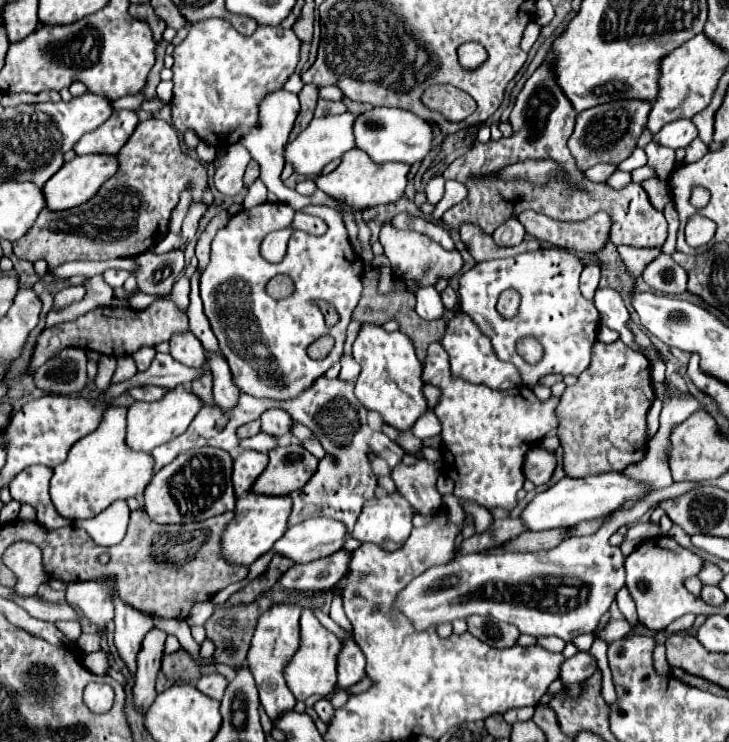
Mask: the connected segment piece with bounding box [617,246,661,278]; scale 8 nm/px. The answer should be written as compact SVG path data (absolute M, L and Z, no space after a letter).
M619 246L617 248L629 272L637 278L645 270L645 266L661 254L661 248L633 248L633 246Z

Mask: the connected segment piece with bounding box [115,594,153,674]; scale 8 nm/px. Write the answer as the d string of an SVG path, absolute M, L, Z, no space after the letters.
M115 594L115 646L131 674L137 672L137 652L149 628L153 628L151 616L133 612L133 608L121 604L121 598Z

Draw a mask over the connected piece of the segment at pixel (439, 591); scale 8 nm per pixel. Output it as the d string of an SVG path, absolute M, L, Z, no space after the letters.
M683 481L655 490L633 508L611 516L593 536L567 538L551 550L455 556L451 564L429 568L429 572L417 576L399 594L395 608L403 610L417 630L479 614L515 624L523 634L557 636L565 642L579 634L595 632L601 616L615 600L617 590L625 586L625 556L617 546L609 546L609 536L621 526L635 522L635 516L643 516L660 502L679 497L698 486Z

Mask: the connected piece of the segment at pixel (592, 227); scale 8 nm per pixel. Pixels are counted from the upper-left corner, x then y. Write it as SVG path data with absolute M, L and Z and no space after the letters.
M525 210L519 214L519 220L521 224L525 224L529 236L569 252L585 254L595 254L597 250L601 250L609 240L611 228L611 220L609 216L605 216L605 212L599 212L583 222L561 222L551 220L545 214Z

